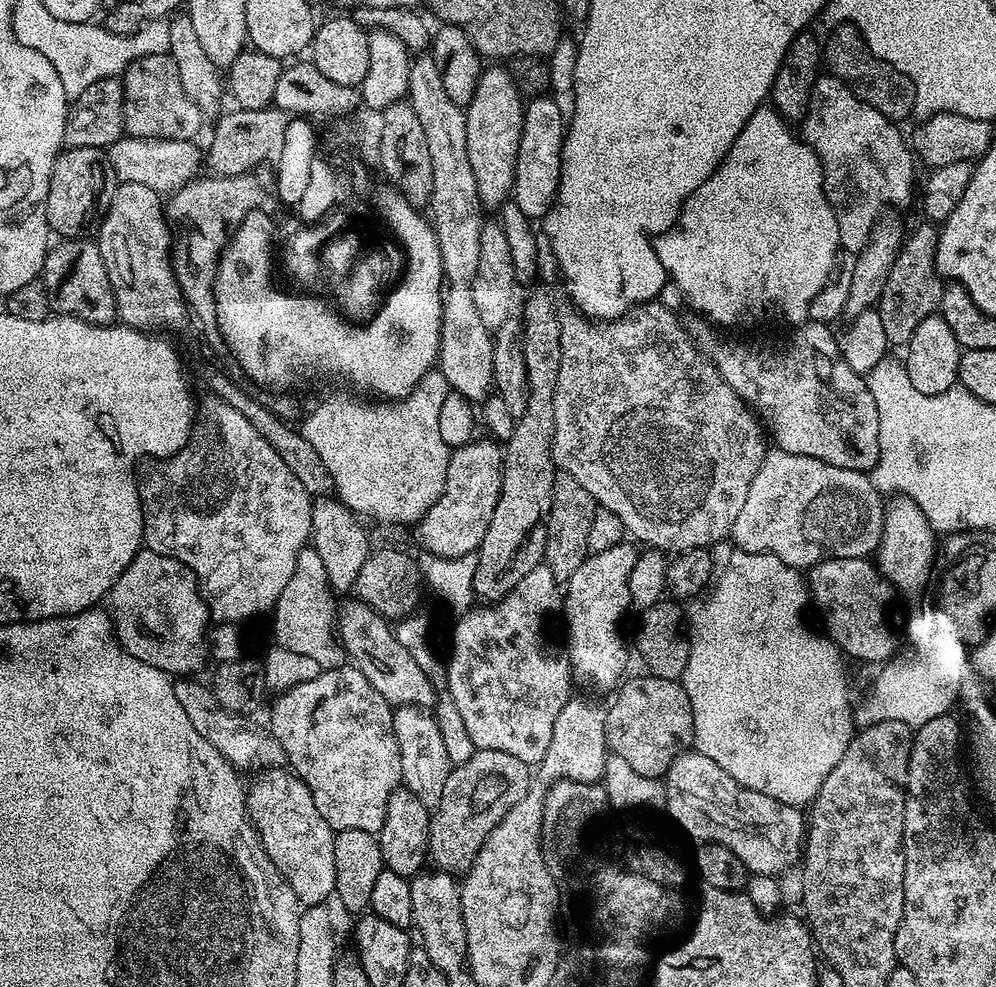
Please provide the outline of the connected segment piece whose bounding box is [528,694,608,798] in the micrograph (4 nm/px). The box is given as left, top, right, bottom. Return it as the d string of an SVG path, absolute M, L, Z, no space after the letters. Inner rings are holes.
M579 694L569 697L566 705L554 722L550 744L546 757L535 769L528 795L532 798L542 798L545 793L558 781L586 781L597 783L604 774L605 762L608 757L605 742L605 707L590 698Z

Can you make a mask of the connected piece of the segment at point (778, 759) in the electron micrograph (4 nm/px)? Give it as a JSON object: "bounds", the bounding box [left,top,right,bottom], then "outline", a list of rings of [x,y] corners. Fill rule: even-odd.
{"bounds":[682,550,854,806],"outline":[[[739,550],[733,551],[733,556],[729,558],[724,564],[724,569],[720,572],[720,577],[718,575],[715,577],[714,583],[711,585],[712,593],[704,600],[704,605],[697,610],[696,613],[691,613],[690,619],[687,621],[686,627],[688,630],[688,641],[690,642],[690,658],[686,658],[686,670],[684,671],[682,677],[682,685],[689,696],[690,700],[690,710],[693,712],[693,740],[695,751],[706,754],[706,758],[714,758],[714,762],[718,762],[718,766],[722,766],[724,770],[732,778],[737,780],[742,786],[746,786],[750,790],[758,790],[758,794],[766,794],[770,798],[778,798],[778,802],[786,802],[787,804],[794,804],[797,806],[808,806],[811,805],[815,800],[816,795],[819,794],[820,788],[823,786],[823,780],[834,766],[838,765],[838,760],[842,758],[842,754],[845,754],[847,744],[851,742],[854,735],[854,721],[853,721],[853,709],[854,704],[848,701],[848,676],[844,673],[844,663],[846,663],[845,657],[842,655],[839,648],[828,639],[827,635],[821,634],[819,631],[811,632],[806,625],[800,624],[800,616],[796,612],[775,612],[772,609],[772,603],[775,600],[792,600],[796,596],[796,588],[792,585],[792,576],[794,576],[793,569],[787,566],[780,566],[780,569],[772,576],[772,567],[778,564],[776,557],[767,555],[763,552],[741,552]]]}

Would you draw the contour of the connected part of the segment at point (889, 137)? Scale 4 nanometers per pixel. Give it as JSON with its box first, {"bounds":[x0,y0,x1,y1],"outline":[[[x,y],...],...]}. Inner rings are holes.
{"bounds":[802,74,913,254],"outline":[[[831,74],[817,75],[802,127],[803,139],[820,156],[824,167],[824,193],[836,211],[841,249],[858,254],[885,209],[911,198],[913,149],[893,121],[862,102]]]}

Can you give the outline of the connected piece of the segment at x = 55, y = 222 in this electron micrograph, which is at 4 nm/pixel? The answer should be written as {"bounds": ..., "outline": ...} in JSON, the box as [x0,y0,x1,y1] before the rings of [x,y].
{"bounds":[43,147,113,238],"outline":[[[65,147],[52,167],[50,186],[43,203],[49,229],[55,235],[57,232],[60,238],[79,237],[85,231],[88,215],[96,208],[96,199],[107,197],[113,191],[113,181],[108,181],[108,178],[109,161],[101,149]]]}

